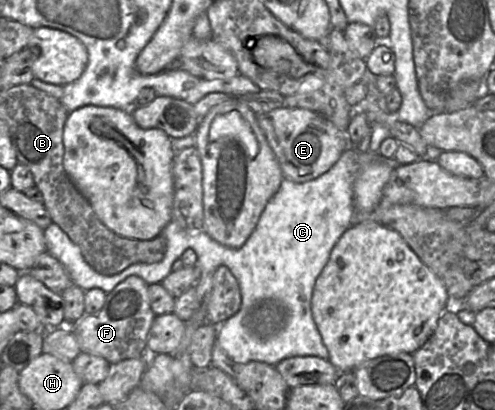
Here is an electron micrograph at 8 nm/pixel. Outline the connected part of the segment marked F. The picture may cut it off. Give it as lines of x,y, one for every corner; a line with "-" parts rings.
130,276
107,294
99,312
84,314
75,324
67,325
73,330
81,352
102,357
110,364
147,356
148,333
156,317
150,305
148,288
142,278

